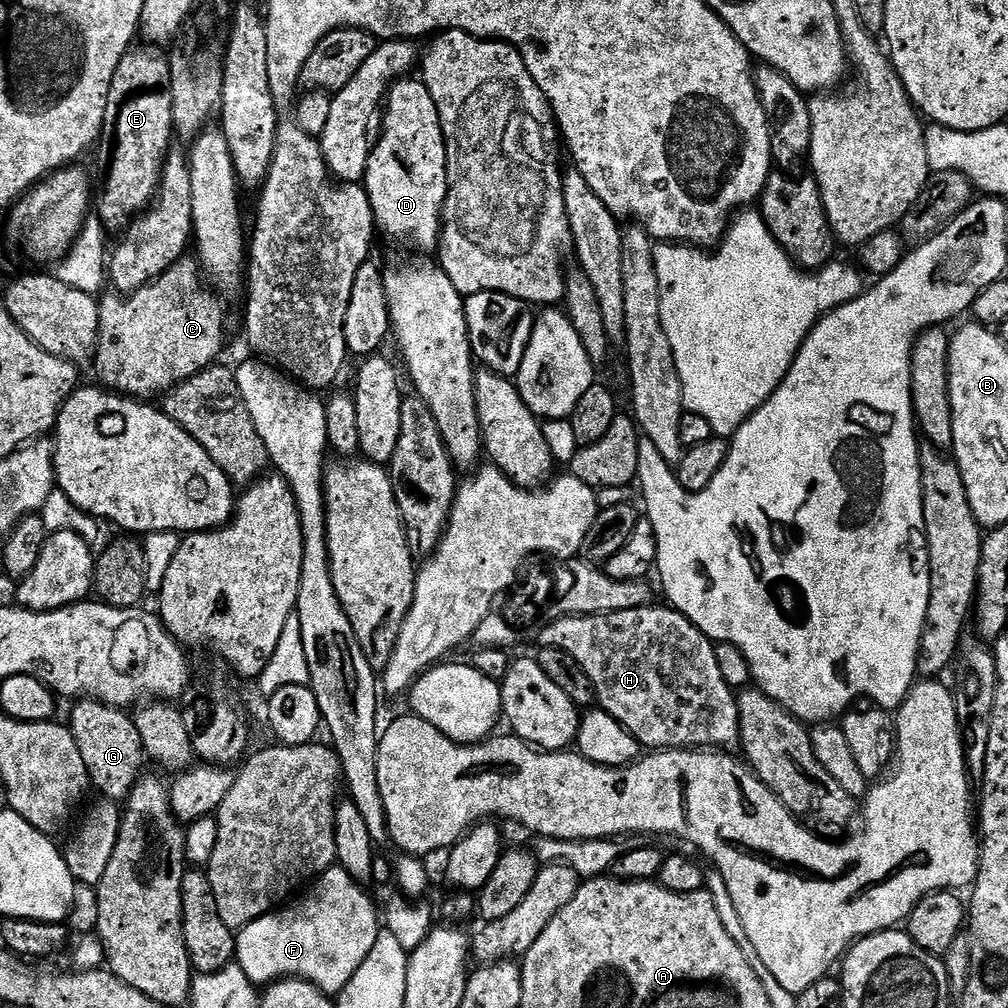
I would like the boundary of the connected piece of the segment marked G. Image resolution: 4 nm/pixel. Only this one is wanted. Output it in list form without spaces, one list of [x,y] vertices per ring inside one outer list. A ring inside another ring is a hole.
[[[91,698],[73,704],[76,705],[72,708],[70,727],[74,742],[78,742],[78,750],[82,753],[82,762],[86,762],[91,787],[95,791],[97,788],[101,797],[117,802],[127,801],[146,765],[142,738],[136,729],[135,719],[127,711]]]

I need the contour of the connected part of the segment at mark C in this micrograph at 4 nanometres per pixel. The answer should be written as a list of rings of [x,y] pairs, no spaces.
[[[185,258],[137,292],[105,291],[98,300],[97,381],[125,396],[152,398],[209,367],[224,348],[224,312],[207,286],[199,263]]]

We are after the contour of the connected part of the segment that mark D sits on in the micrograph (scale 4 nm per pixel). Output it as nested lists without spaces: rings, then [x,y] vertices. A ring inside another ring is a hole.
[[[397,79],[388,90],[386,107],[382,112],[384,133],[381,134],[380,140],[378,136],[372,145],[362,187],[368,191],[377,229],[408,248],[416,248],[412,250],[428,254],[431,253],[431,248],[433,251],[440,242],[440,225],[448,193],[448,151],[440,125],[438,106],[434,106],[434,98],[430,98],[430,90],[425,86],[423,79],[412,79]]]

